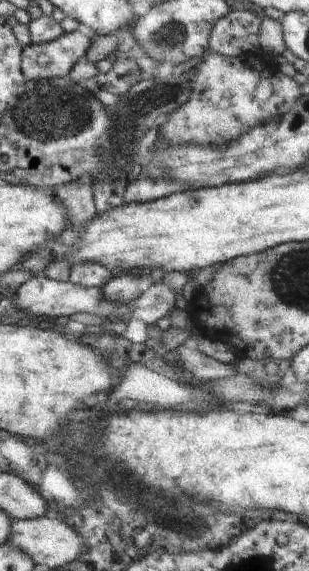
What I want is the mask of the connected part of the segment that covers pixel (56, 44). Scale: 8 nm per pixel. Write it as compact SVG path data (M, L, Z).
M75 30L57 40L24 46L23 74L27 80L68 77L72 66L87 53L91 39Z

